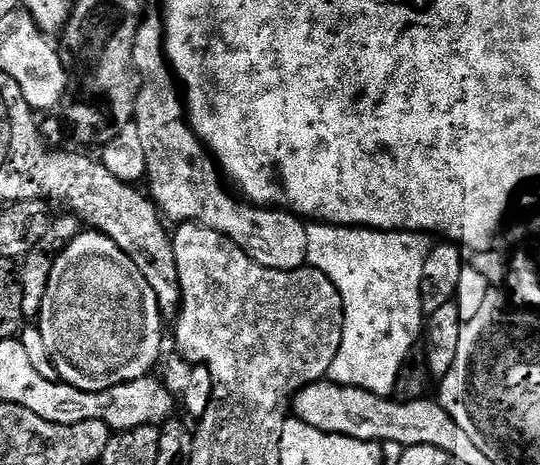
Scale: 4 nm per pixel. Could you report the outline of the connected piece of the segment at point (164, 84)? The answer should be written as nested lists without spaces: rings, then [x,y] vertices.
[[[159,18],[139,20],[132,41],[132,70],[139,79],[134,122],[142,137],[142,149],[146,149],[146,191],[159,214],[165,220],[173,219],[176,225],[193,222],[194,217],[198,217],[203,226],[219,229],[238,244],[253,243],[255,254],[263,257],[264,266],[270,269],[297,271],[305,266],[308,263],[308,227],[301,216],[291,211],[249,205],[220,184],[222,175],[216,160],[193,133],[186,118],[185,100],[170,74],[164,54]]]

